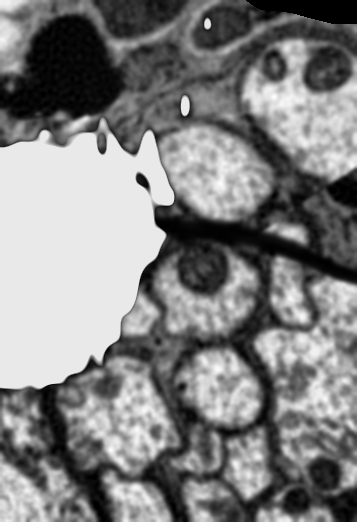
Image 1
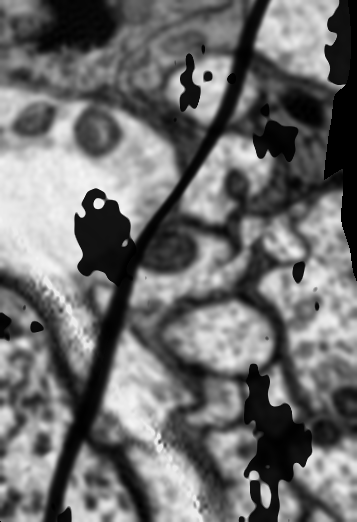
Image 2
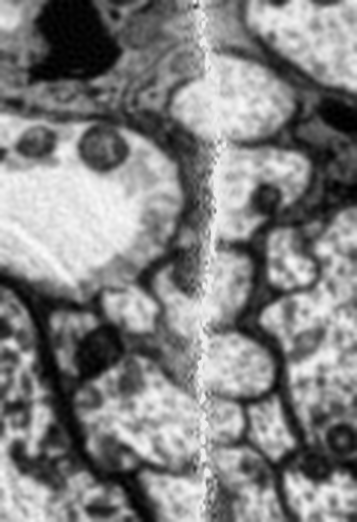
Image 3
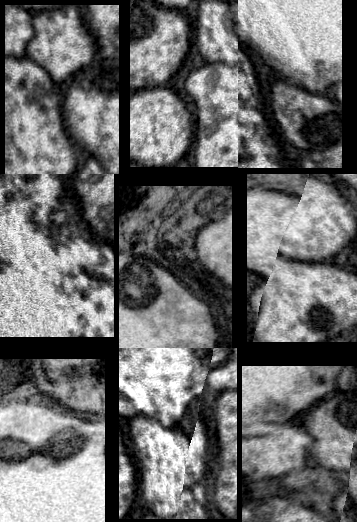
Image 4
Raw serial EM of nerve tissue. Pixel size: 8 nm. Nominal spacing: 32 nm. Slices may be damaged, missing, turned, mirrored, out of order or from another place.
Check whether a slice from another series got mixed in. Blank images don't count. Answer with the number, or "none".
none

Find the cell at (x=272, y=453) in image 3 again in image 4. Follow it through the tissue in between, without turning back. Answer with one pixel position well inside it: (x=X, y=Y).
(x=61, y=44)

